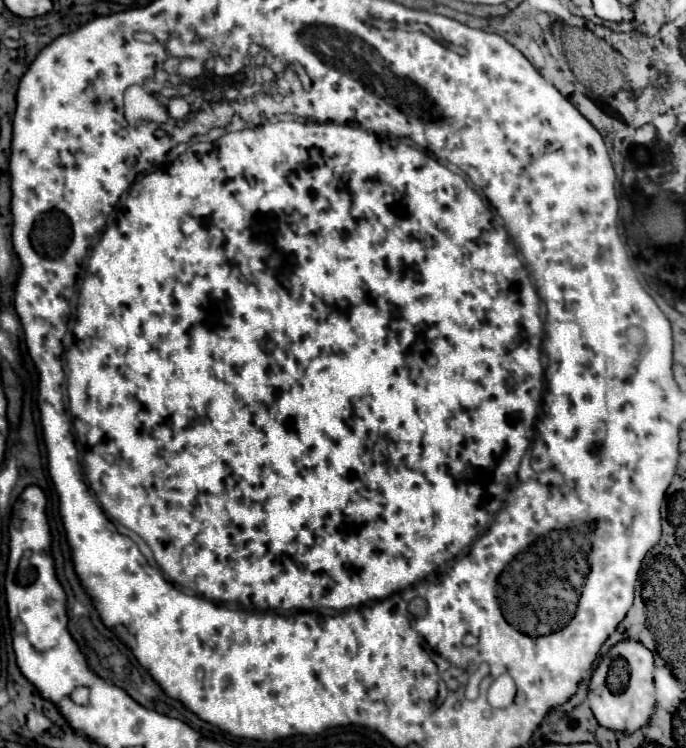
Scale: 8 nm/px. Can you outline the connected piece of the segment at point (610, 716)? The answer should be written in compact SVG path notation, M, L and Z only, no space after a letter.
M619 642L609 652L611 664L599 664L589 682L587 704L597 722L613 732L635 732L649 724L655 712L655 686L653 686L653 654L641 642Z

